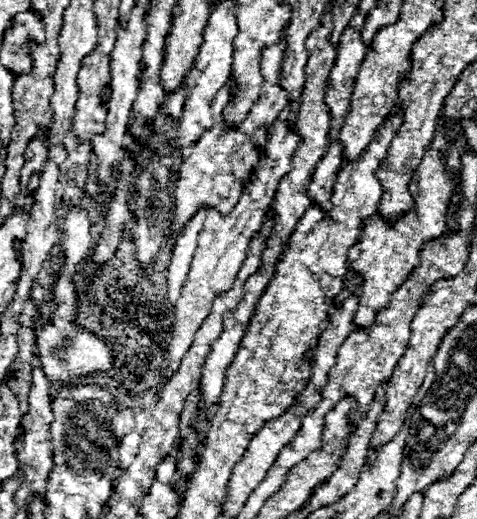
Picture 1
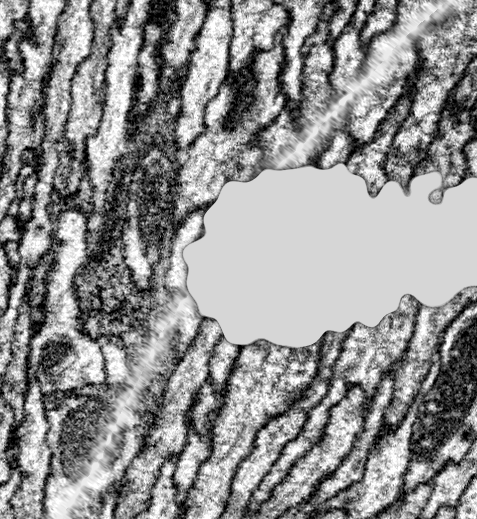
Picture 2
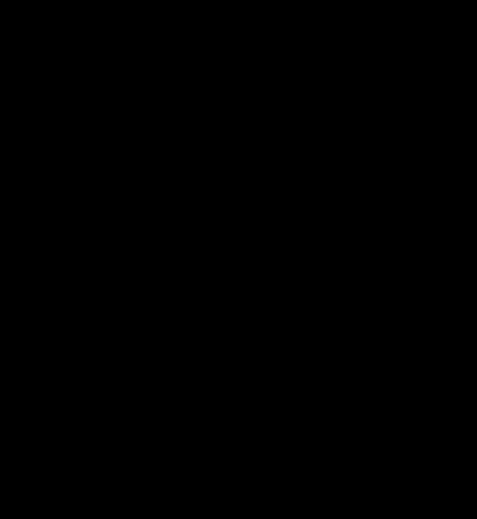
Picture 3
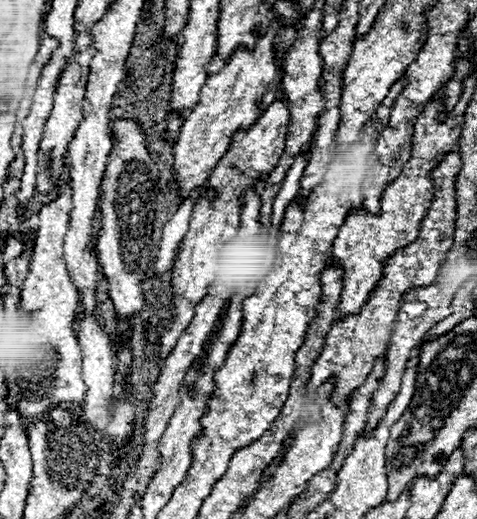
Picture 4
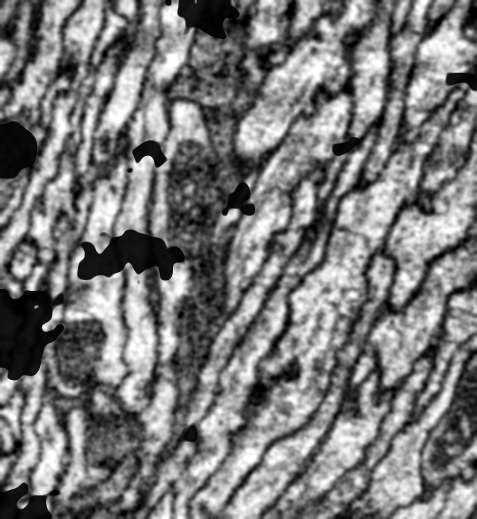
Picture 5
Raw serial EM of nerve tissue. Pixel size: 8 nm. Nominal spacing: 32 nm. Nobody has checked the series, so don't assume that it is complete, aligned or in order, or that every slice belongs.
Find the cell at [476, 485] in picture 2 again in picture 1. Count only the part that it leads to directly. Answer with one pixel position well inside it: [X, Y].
[473, 512]

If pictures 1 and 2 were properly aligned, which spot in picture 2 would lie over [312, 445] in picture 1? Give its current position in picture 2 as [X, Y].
[317, 438]

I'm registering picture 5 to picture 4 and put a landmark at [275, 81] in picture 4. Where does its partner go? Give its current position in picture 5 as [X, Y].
[338, 77]

